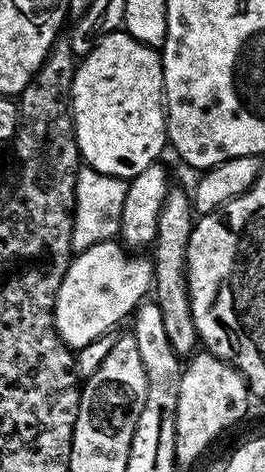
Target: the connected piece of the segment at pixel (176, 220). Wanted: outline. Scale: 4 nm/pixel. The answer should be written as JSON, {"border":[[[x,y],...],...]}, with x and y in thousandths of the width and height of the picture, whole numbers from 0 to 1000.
{"border":[[[645,394],[634,417],[619,426],[619,443],[604,443],[604,468],[589,485],[589,502],[574,517],[581,559],[577,640],[604,655],[604,672],[619,672],[619,699],[634,706],[634,722],[649,739],[679,756],[713,756],[751,742],[755,720],[732,686],[732,665],[717,653],[717,617],[702,610],[702,530],[717,508],[717,487],[732,483],[725,458],[725,422],[672,398]]]}

